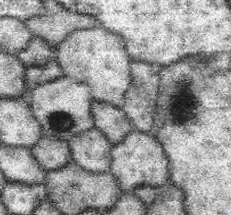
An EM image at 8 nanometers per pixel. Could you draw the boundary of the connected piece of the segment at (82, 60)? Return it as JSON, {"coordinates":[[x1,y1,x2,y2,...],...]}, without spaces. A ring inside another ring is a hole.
{"coordinates":[[99,25,87,29,73,29,52,46,50,59,57,62,61,78,87,84,91,100,95,99,119,108,123,93,130,83,129,57,123,51,123,43,119,37,107,33,105,29,99,29]]}

